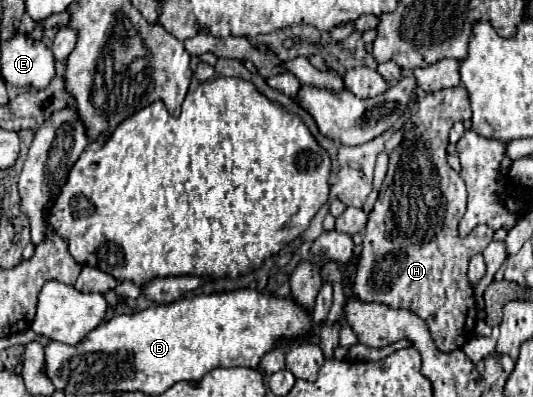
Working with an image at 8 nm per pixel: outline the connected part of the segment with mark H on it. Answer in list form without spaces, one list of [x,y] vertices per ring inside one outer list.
[[[458,85],[436,93],[416,97],[418,113],[414,113],[404,125],[404,141],[390,153],[388,173],[382,181],[378,201],[368,215],[366,233],[362,241],[362,253],[358,259],[356,281],[352,295],[360,295],[368,303],[384,303],[390,309],[408,309],[422,317],[432,333],[432,339],[440,351],[462,349],[476,327],[476,303],[474,289],[468,281],[468,261],[472,255],[482,253],[494,237],[488,225],[478,225],[464,239],[458,235],[458,221],[466,211],[466,187],[460,175],[446,163],[448,157],[448,133],[456,121],[468,121],[472,111],[468,105],[468,91]]]

